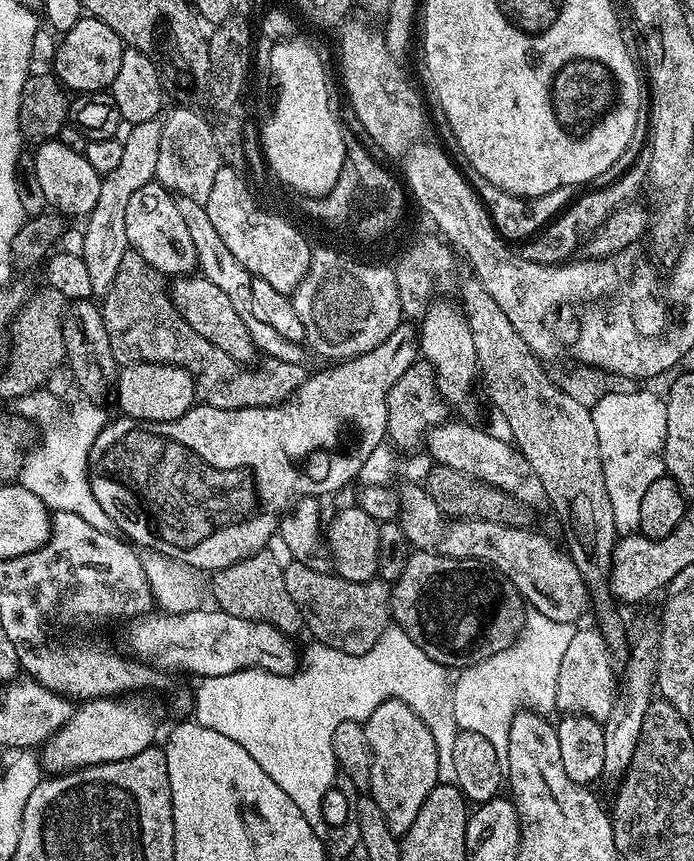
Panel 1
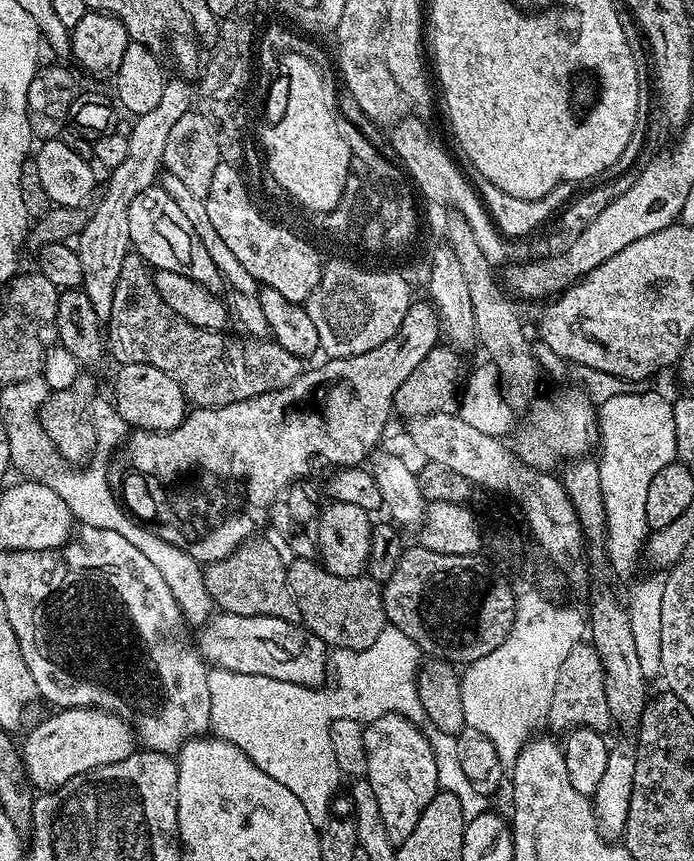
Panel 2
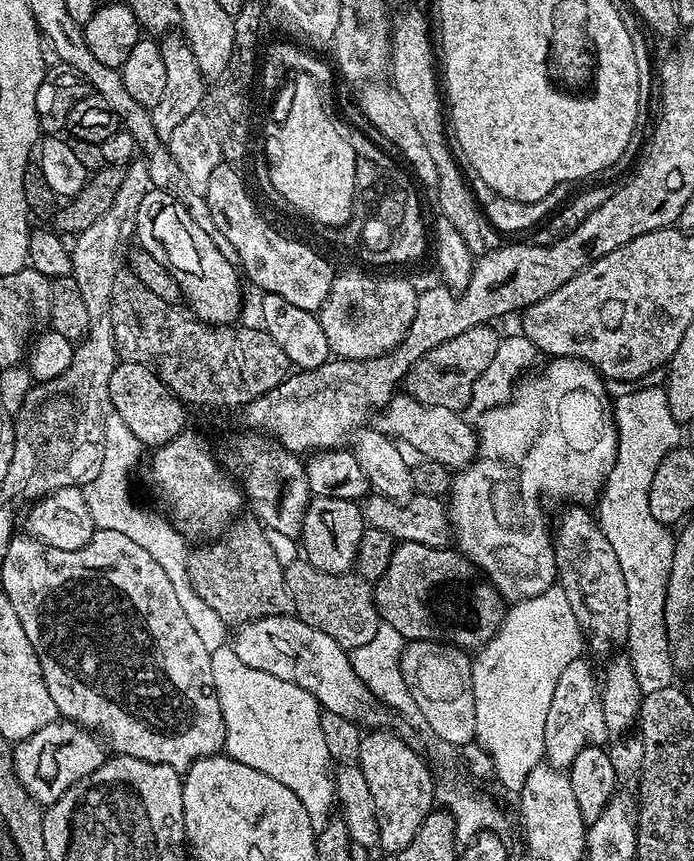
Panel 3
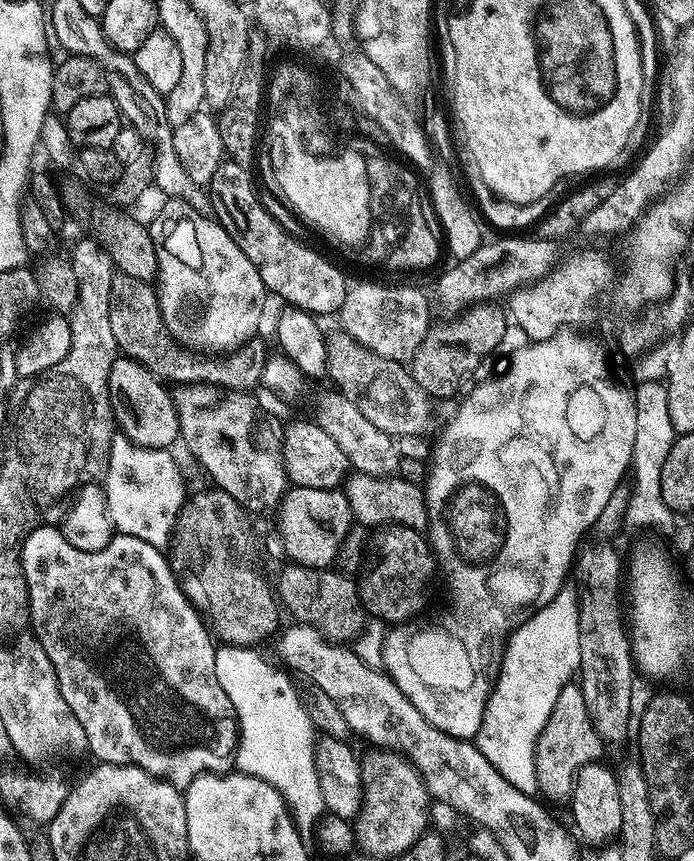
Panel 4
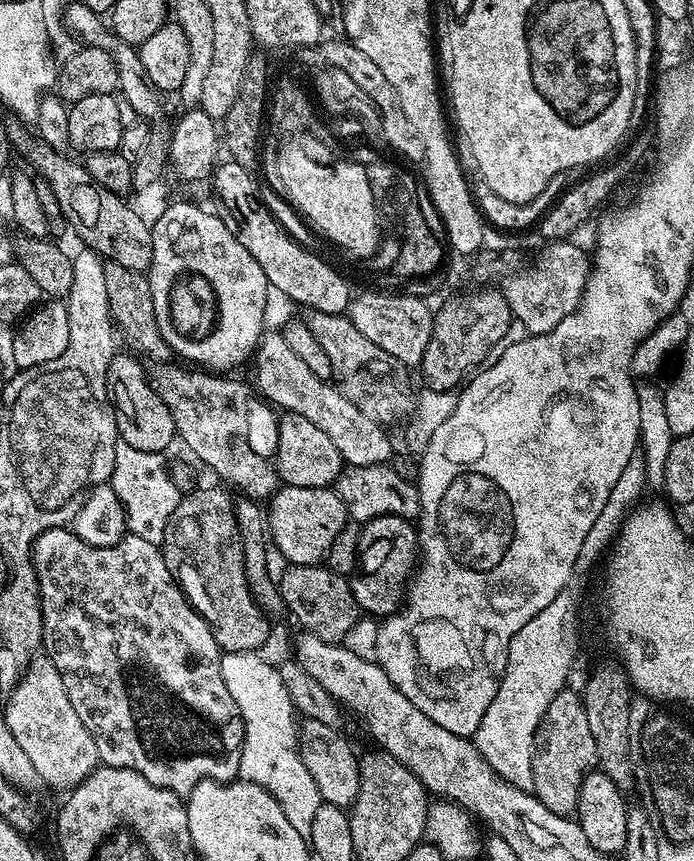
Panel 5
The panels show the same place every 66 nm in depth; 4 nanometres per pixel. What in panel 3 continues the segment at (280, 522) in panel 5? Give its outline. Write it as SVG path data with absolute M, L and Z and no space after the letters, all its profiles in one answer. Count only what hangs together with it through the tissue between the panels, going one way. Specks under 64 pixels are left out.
M312 496L302 515L304 521L300 524L298 540L302 545L303 559L326 574L352 572L356 566L358 542L362 542L362 534L366 527L361 505L354 500Z

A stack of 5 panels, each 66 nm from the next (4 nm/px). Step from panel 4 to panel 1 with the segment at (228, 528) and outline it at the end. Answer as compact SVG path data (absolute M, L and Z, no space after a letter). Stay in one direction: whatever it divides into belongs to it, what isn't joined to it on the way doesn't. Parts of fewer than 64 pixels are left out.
M266 550L234 562L234 566L226 566L215 573L211 580L210 596L216 599L215 607L219 611L229 612L238 618L272 624L279 632L285 634L293 634L292 632L304 628L304 615L298 610L290 594L286 594L284 570L274 562L274 558Z

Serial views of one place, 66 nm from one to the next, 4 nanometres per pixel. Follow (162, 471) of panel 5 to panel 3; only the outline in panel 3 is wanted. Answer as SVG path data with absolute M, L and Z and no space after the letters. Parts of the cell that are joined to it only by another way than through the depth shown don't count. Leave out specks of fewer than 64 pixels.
M109 411L104 417L104 457L102 458L102 470L98 470L98 478L94 478L86 486L84 497L88 503L88 509L92 515L93 525L97 529L118 530L118 534L126 534L130 542L137 546L142 546L158 566L162 566L166 578L170 578L170 586L174 586L174 594L178 597L178 602L182 606L182 611L186 614L186 619L190 622L190 627L198 634L198 639L206 645L206 650L212 653L214 650L225 647L227 638L230 636L230 625L194 590L190 582L188 573L188 553L190 551L189 541L184 535L173 526L171 519L167 515L159 516L156 512L147 512L144 508L139 508L132 501L132 496L128 493L128 475L136 468L136 463L140 460L140 455L146 452L146 445L118 418L118 414Z

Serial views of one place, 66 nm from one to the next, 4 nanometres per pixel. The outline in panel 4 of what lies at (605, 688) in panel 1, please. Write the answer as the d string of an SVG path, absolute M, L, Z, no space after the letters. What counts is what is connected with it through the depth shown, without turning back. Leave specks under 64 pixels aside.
M569 682L562 686L558 699L554 701L554 710L542 730L536 743L536 783L539 791L553 792L556 796L571 797L572 783L576 780L578 770L599 761L606 748L600 739L598 730L592 721L586 698L582 696L579 683Z

